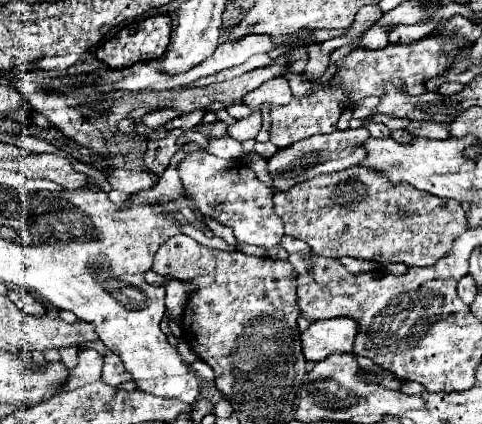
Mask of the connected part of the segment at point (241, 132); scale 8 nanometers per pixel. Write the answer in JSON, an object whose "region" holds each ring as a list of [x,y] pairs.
{"region":[[[253,109],[253,114],[247,118],[237,120],[233,125],[228,125],[227,132],[235,140],[243,142],[253,139],[262,126],[262,115],[259,109]]]}

